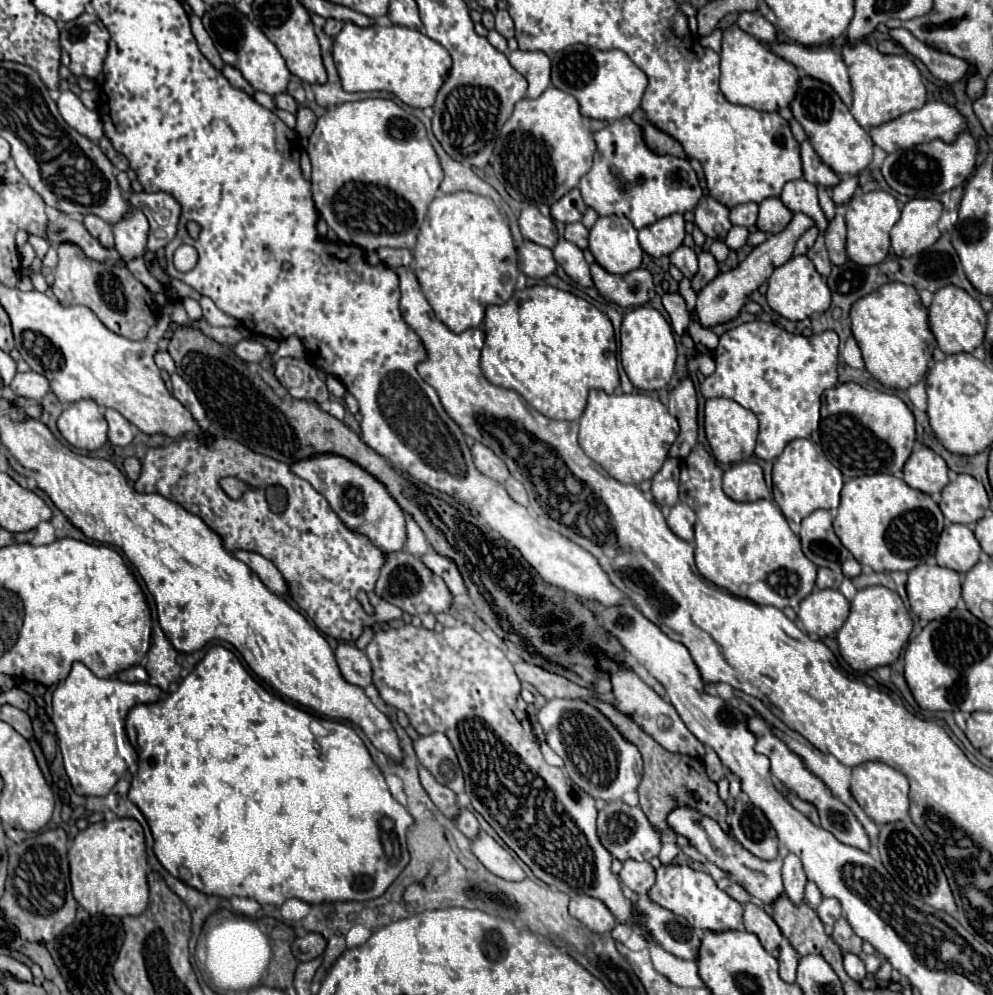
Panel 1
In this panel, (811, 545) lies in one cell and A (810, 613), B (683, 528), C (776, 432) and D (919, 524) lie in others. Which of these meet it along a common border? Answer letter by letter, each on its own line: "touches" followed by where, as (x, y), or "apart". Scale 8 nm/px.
A: apart
B: apart
C: apart
D: touches (838, 536)

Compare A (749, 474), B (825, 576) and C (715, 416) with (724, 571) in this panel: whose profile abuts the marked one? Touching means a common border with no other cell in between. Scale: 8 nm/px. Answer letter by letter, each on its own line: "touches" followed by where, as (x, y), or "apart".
A: touches (734, 499)
B: touches (816, 577)
C: touches (717, 460)

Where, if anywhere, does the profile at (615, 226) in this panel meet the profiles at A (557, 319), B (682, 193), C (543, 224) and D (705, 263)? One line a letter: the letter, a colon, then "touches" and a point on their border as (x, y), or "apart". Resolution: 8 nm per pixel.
A: apart
B: touches (630, 221)
C: apart
D: apart

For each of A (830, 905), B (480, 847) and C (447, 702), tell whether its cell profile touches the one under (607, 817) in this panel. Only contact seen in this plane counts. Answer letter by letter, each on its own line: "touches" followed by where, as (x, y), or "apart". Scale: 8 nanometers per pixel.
A: apart
B: apart
C: touches (597, 837)

